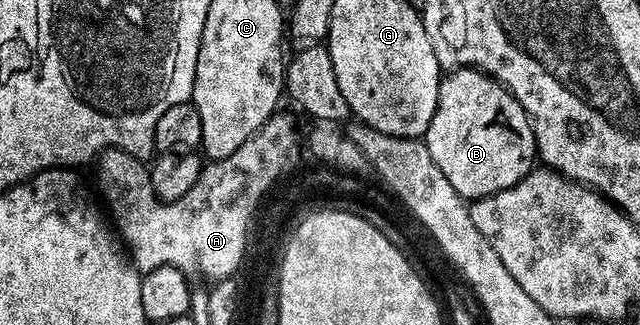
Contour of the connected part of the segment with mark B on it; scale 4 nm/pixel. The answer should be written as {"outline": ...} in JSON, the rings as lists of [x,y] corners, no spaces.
{"outline":[[[478,68],[450,71],[440,81],[437,108],[425,135],[433,164],[464,200],[513,188],[537,162],[531,118],[506,86]]]}

